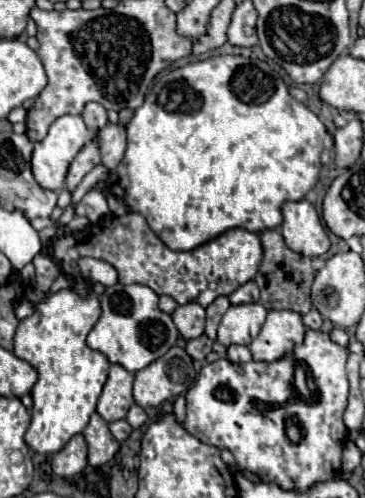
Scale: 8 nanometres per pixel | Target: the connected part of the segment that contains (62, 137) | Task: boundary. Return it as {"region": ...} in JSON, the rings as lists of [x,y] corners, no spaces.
{"region":[[[63,115],[59,119],[53,121],[47,137],[39,143],[35,143],[35,149],[33,149],[33,159],[31,159],[31,167],[33,167],[33,175],[37,179],[37,183],[45,189],[51,189],[51,191],[61,191],[63,185],[65,185],[65,175],[67,175],[67,169],[71,165],[71,161],[75,159],[75,155],[87,145],[91,143],[97,133],[91,133],[83,119],[79,115]]]}

